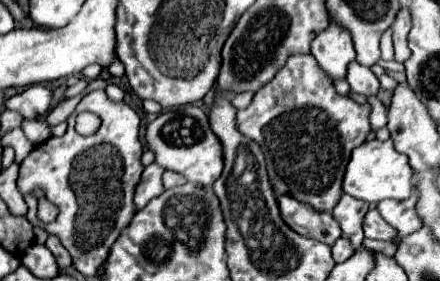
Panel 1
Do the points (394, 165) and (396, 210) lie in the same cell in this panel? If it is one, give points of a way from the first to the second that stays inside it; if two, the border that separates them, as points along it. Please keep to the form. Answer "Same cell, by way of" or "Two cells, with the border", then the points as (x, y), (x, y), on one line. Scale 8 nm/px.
Two cells, with the border (378, 204), (380, 201), (385, 200), (409, 199), (412, 196), (413, 186), (415, 184)

